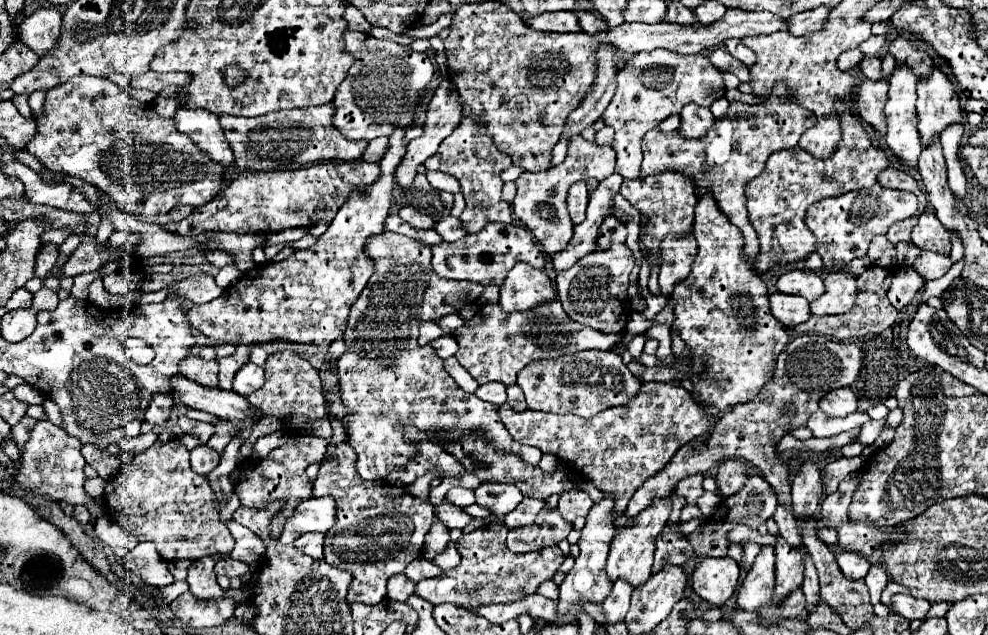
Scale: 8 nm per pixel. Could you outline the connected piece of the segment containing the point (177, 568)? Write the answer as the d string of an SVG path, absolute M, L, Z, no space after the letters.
M171 561L171 563L167 563L169 565L169 571L173 573L173 577L177 579L177 581L183 581L185 577L187 577L187 567L191 565L191 561Z

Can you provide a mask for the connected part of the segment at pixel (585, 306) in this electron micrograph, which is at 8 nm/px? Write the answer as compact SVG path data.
M611 245L611 249L607 251L593 251L587 257L579 259L571 269L557 273L555 277L557 299L561 301L567 315L577 323L593 327L603 333L619 333L625 329L631 315L627 287L633 265L635 259L627 245Z

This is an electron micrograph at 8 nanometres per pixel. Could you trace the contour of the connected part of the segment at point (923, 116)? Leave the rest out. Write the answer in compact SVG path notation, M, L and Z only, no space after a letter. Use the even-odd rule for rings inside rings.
M933 69L929 79L917 83L917 95L917 131L923 147L931 145L931 141L939 137L947 125L965 121L955 85L939 69Z

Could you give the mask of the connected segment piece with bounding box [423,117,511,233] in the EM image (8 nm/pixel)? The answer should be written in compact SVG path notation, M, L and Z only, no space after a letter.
M463 117L457 129L443 139L443 143L439 145L439 151L423 163L427 169L453 175L461 183L461 191L465 195L467 207L459 219L467 233L481 231L487 223L493 223L493 221L511 223L511 209L501 199L501 187L503 187L501 171L505 171L511 165L511 157L501 153L491 139L477 139L481 135L485 135L483 125L479 125L475 117Z

